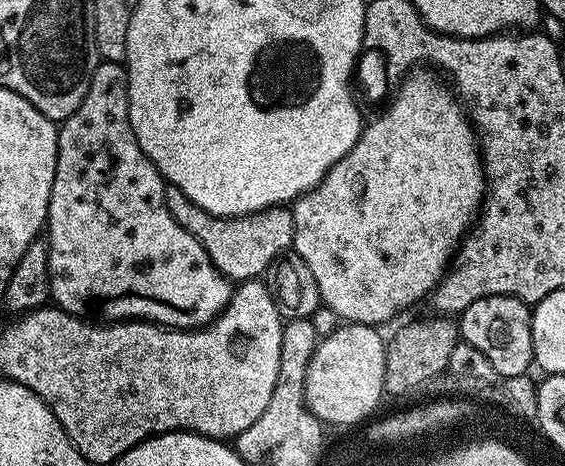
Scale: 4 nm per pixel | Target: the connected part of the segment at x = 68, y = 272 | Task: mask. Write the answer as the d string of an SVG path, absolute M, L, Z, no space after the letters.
M97 61L96 71L90 80L90 88L82 100L82 104L71 116L59 123L56 132L56 171L54 172L54 184L50 192L50 204L48 205L48 220L46 223L46 251L48 253L48 290L50 298L59 309L70 314L70 302L74 302L74 294L94 294L94 292L144 292L156 298L168 298L168 302L196 310L192 314L192 320L202 320L202 328L215 323L216 319L223 314L225 307L232 300L234 286L228 278L220 273L220 269L214 265L206 248L186 228L182 228L174 220L174 216L164 203L165 181L160 177L156 165L146 157L138 140L134 136L134 128L130 124L130 112L128 111L128 71L119 62Z

